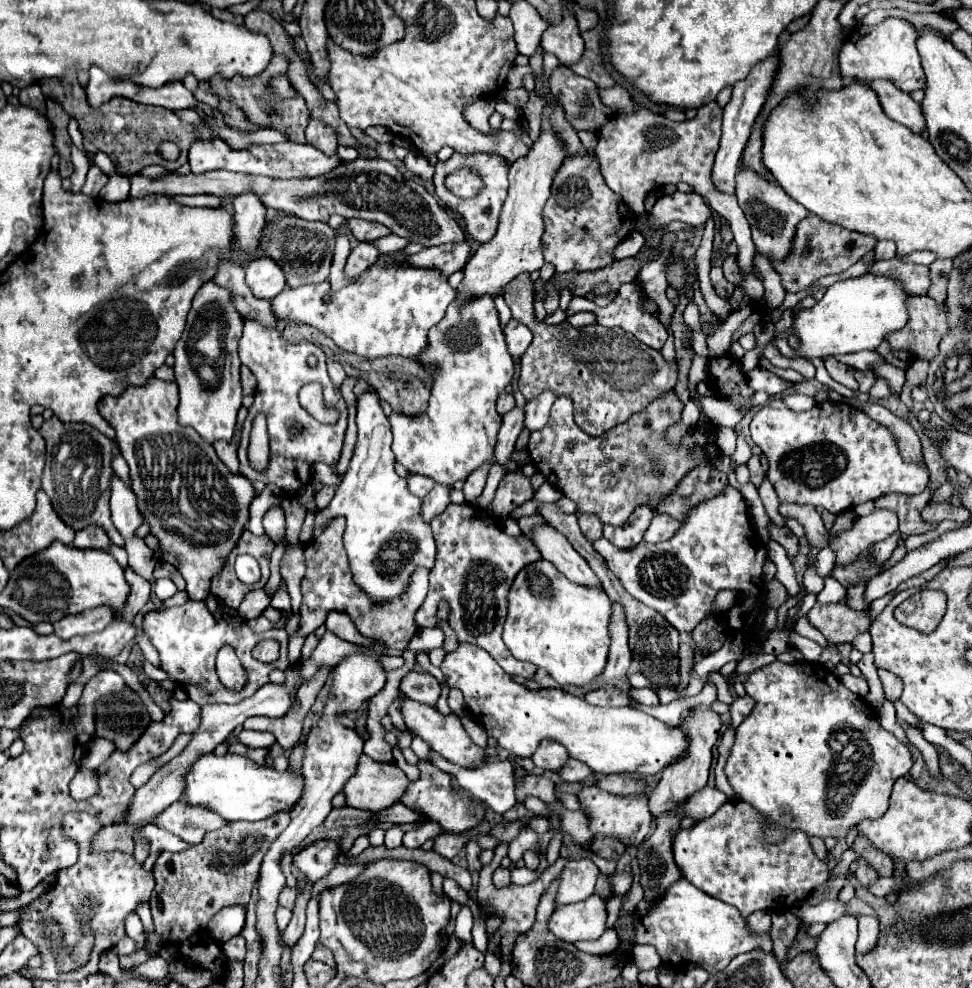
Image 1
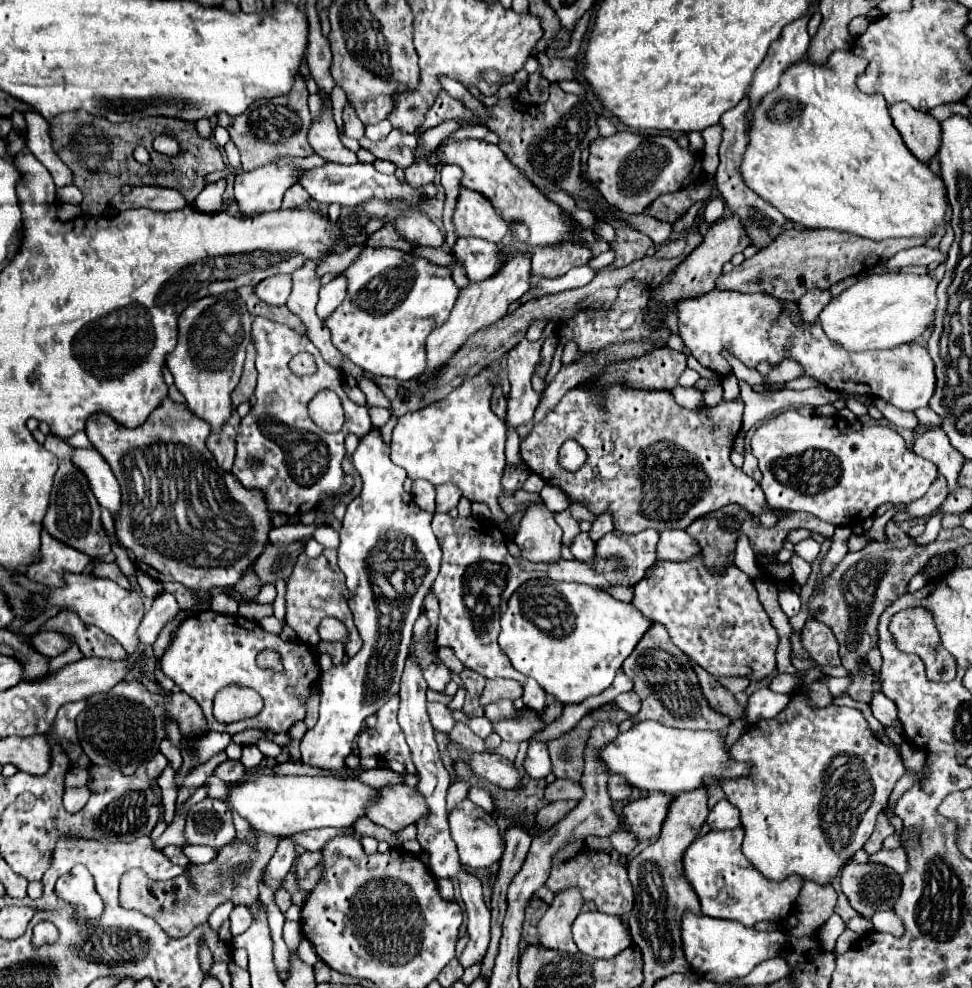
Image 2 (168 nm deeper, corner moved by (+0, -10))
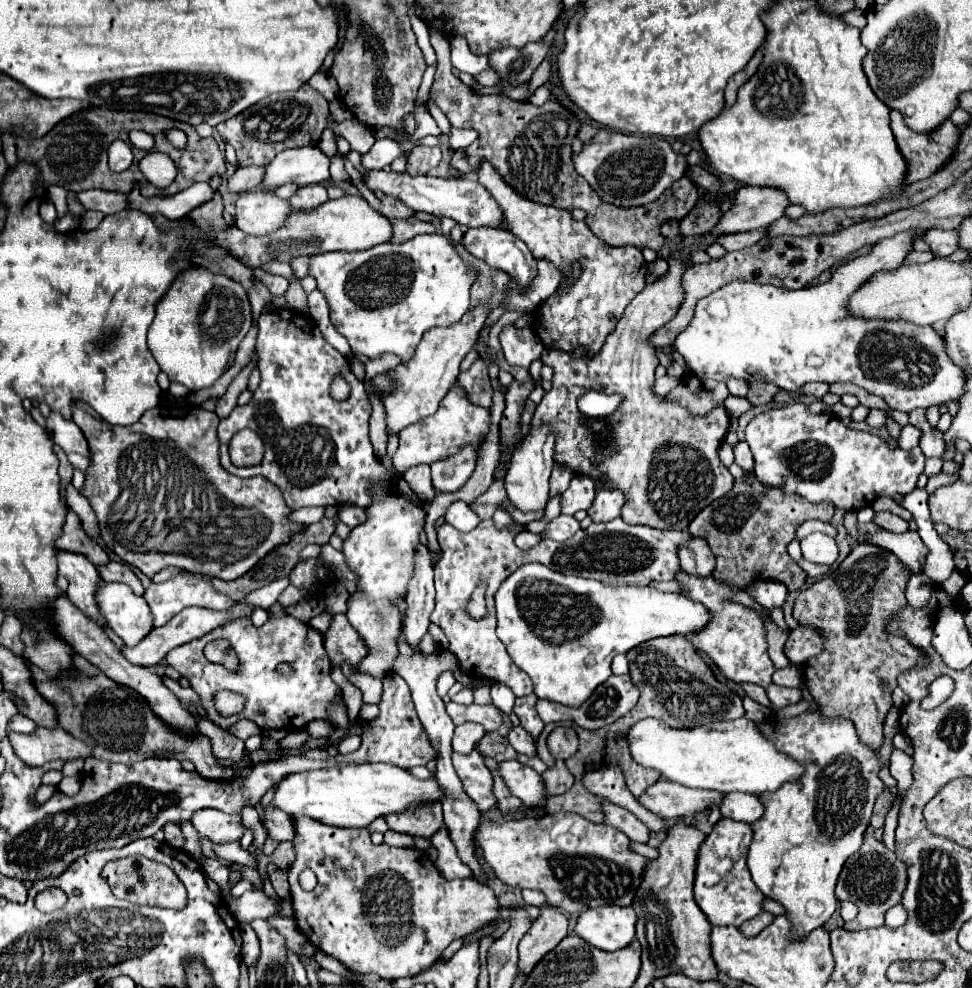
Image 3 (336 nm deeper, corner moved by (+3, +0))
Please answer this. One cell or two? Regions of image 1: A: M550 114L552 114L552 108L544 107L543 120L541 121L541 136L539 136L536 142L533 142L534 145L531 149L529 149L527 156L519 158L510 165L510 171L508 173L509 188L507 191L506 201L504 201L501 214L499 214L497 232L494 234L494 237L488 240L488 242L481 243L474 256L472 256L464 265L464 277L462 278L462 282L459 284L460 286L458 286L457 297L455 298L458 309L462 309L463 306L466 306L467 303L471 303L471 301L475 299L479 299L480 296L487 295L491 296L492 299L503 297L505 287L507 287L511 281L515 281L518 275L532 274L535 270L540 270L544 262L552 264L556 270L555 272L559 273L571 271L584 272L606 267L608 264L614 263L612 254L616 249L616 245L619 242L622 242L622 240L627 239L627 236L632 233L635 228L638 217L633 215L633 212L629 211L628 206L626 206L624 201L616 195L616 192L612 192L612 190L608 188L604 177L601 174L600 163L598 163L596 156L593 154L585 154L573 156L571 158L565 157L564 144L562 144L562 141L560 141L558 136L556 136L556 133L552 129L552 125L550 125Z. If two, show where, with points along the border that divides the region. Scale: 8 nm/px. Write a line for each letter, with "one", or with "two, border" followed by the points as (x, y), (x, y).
A: two, border (565, 157), (555, 171), (550, 194), (541, 210), (543, 232), (540, 243), (545, 261)

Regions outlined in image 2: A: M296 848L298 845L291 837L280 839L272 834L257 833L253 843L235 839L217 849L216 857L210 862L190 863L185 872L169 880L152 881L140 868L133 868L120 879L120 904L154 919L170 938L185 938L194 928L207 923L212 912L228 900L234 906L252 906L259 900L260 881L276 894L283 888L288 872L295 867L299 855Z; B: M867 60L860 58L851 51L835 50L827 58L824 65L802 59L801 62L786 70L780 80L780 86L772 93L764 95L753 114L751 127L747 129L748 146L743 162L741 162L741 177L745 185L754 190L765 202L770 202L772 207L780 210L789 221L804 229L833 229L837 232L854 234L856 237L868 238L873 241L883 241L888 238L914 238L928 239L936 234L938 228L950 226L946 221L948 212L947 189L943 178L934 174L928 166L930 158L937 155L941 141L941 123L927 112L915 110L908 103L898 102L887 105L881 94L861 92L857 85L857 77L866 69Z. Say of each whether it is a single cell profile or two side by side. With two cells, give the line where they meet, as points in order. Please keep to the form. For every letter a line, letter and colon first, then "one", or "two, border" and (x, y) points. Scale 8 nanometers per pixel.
A: two, border (280, 839), (265, 865), (261, 880)
B: two, border (889, 105), (888, 112), (892, 125), (901, 136), (906, 148), (921, 161), (927, 163)

